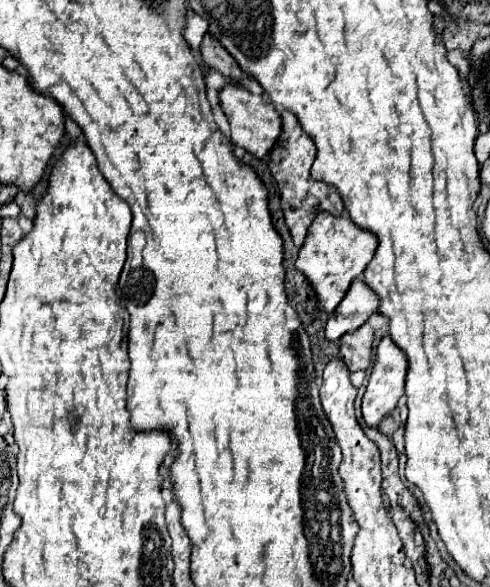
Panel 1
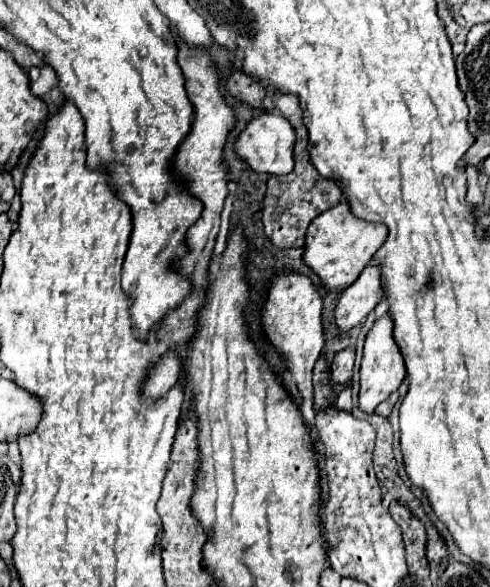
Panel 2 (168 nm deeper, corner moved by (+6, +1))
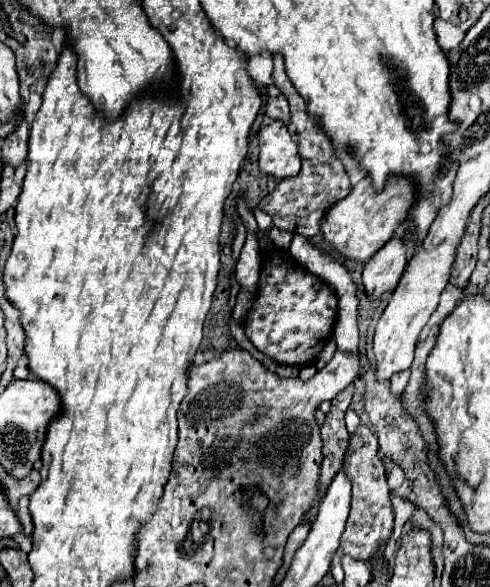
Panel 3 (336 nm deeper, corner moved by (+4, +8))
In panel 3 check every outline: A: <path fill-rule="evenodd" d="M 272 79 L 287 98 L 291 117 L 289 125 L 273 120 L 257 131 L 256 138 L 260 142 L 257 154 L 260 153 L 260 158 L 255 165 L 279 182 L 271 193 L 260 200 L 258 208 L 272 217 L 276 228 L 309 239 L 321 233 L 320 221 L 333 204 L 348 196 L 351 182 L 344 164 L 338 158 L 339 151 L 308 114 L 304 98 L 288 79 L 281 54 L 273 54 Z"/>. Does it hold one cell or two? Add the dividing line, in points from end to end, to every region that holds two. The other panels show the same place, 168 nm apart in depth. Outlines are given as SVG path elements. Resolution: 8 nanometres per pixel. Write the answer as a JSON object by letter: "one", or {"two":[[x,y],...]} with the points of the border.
{"A":{"two":[[289,125],[289,129],[296,141],[300,168],[293,175],[283,177],[278,181]]}}

